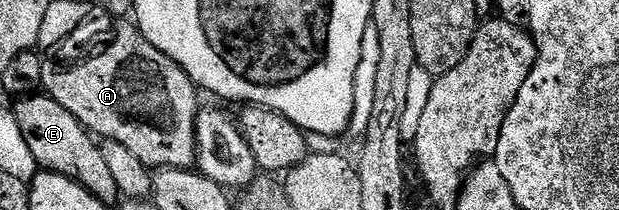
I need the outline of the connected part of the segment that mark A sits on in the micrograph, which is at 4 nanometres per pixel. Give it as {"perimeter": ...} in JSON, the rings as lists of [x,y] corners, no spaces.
{"perimeter":[[[117,22],[115,31],[112,44],[101,55],[89,54],[80,71],[72,71],[72,75],[48,75],[48,84],[43,90],[88,128],[93,136],[126,145],[126,149],[130,149],[130,153],[134,153],[134,157],[150,169],[191,168],[196,163],[196,116],[202,110],[200,99],[196,96],[196,84],[173,59],[146,41],[135,22]]]}

